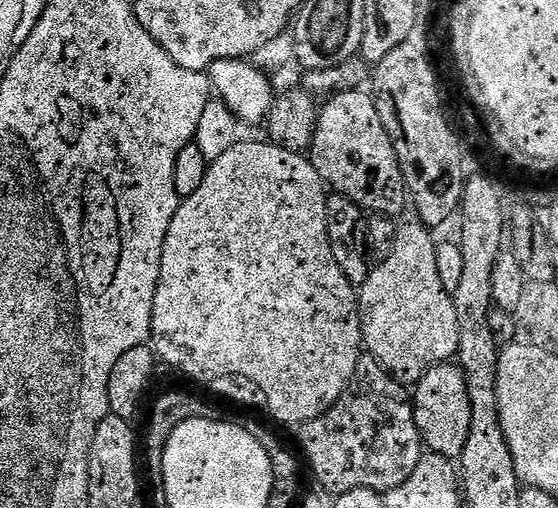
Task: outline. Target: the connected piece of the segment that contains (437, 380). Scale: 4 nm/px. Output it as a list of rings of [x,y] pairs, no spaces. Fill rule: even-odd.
[[[457,364],[433,366],[413,387],[412,401],[416,428],[420,432],[425,449],[451,460],[461,459],[464,444],[468,444],[468,432],[472,428],[472,404],[468,400],[468,384],[464,372]]]

